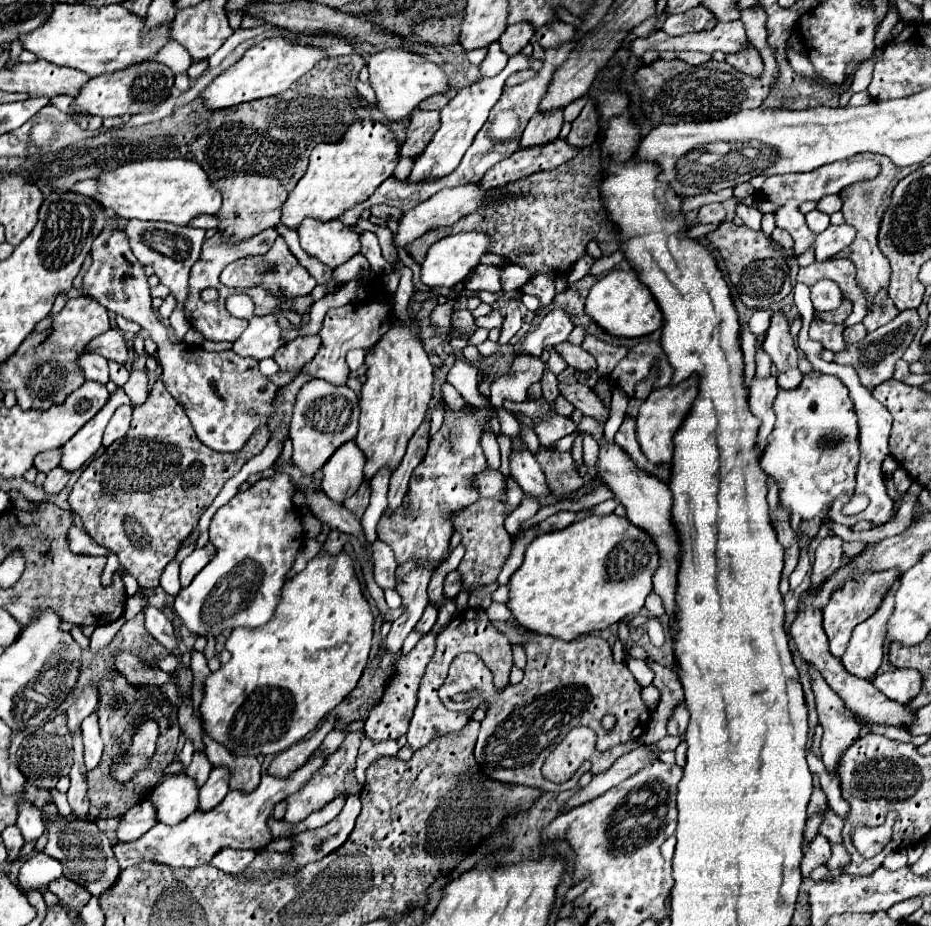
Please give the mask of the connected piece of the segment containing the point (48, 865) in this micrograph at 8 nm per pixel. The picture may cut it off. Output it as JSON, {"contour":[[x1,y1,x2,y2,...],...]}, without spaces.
{"contour":[[35,853,19,871,19,887,27,889,47,889,47,885,61,877,61,863,45,853]]}

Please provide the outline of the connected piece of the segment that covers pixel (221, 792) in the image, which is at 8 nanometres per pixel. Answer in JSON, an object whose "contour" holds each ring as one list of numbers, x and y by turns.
{"contour":[[215,767,207,783,199,789,199,811,211,811,217,807,229,791,229,771,225,767]]}

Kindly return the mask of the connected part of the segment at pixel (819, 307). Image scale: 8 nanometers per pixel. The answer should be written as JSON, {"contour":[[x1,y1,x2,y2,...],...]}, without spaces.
{"contour":[[823,279,811,285,811,301,815,311,831,311,839,307,839,303,843,301,843,293,835,281]]}

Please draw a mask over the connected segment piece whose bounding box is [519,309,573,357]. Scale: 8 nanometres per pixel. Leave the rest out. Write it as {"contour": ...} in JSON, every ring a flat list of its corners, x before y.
{"contour":[[561,309,549,311,539,327,531,331,525,341,519,345,521,355,531,355,531,357,541,357,545,347,555,347,563,341,567,341,573,325,569,321,569,315]]}

